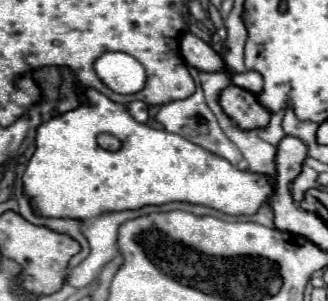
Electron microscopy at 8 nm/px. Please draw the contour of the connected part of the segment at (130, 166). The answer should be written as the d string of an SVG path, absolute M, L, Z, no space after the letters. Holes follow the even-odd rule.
M88 89L88 105L80 105L74 111L58 115L38 127L36 153L30 159L24 173L24 191L32 199L38 213L46 217L74 217L90 219L106 211L140 209L144 205L164 205L170 201L198 203L218 209L226 215L254 215L274 195L274 179L268 175L256 175L252 171L240 171L226 159L212 155L210 151L186 141L176 133L164 129L152 129L130 117L124 105L110 101L96 89ZM110 133L122 141L120 151L110 153L98 147L96 137Z

